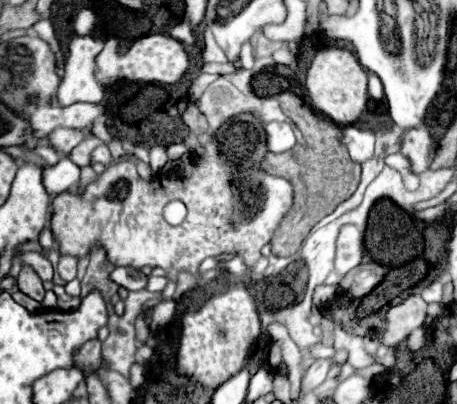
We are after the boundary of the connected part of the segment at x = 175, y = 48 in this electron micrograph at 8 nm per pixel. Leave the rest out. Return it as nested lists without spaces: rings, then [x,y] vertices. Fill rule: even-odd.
[[[148,35],[148,39],[138,39],[132,43],[132,47],[120,55],[118,53],[118,41],[116,37],[110,37],[100,53],[100,57],[96,59],[98,69],[100,69],[100,83],[102,85],[110,85],[118,79],[128,79],[128,81],[144,81],[144,83],[162,83],[162,85],[170,85],[180,81],[180,77],[186,73],[190,61],[188,55],[182,47],[180,41],[176,41],[170,35]]]

